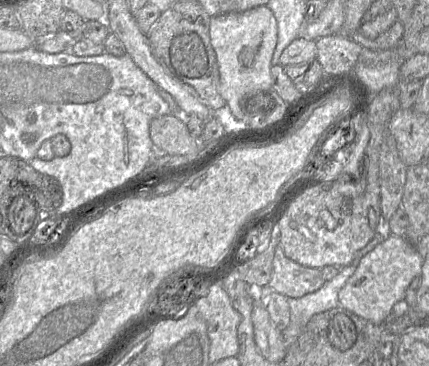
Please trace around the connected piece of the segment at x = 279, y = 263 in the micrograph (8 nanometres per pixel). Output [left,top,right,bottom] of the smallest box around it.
[269,243,325,298]

